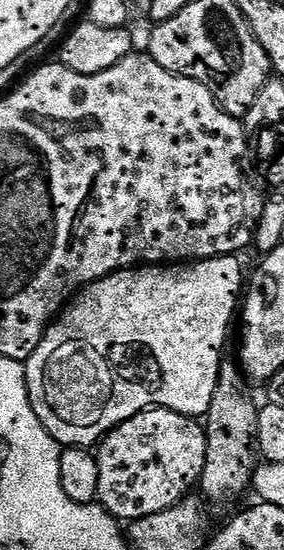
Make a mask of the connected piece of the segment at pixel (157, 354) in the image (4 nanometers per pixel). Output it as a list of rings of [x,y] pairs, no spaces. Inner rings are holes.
[[[236,255],[213,256],[210,260],[177,262],[172,266],[118,268],[110,276],[91,282],[74,295],[60,315],[45,329],[45,336],[25,364],[25,381],[29,387],[31,406],[39,422],[43,422],[43,426],[57,439],[58,444],[71,448],[89,448],[104,440],[108,432],[112,432],[114,428],[127,422],[135,414],[147,412],[150,408],[166,408],[194,418],[204,417],[211,406],[211,398],[215,398],[215,386],[219,378],[221,361],[226,355],[225,339],[229,336],[229,327],[232,324],[234,327],[235,313],[243,296],[243,276],[241,280],[241,264],[237,260],[240,259]]]

